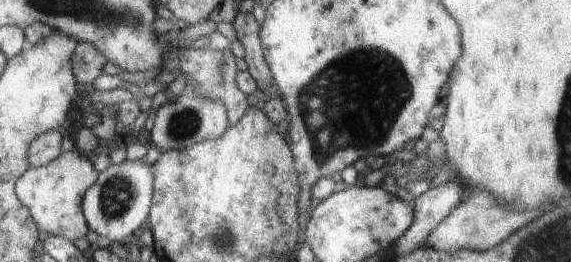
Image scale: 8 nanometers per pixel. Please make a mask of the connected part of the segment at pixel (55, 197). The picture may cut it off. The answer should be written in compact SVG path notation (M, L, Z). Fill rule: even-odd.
M76 149L62 151L51 164L33 167L23 174L23 178L19 178L19 198L23 198L23 206L35 214L35 222L39 222L41 230L65 237L73 243L77 238L86 238L90 231L81 203L84 194L95 184L98 174L88 155Z

